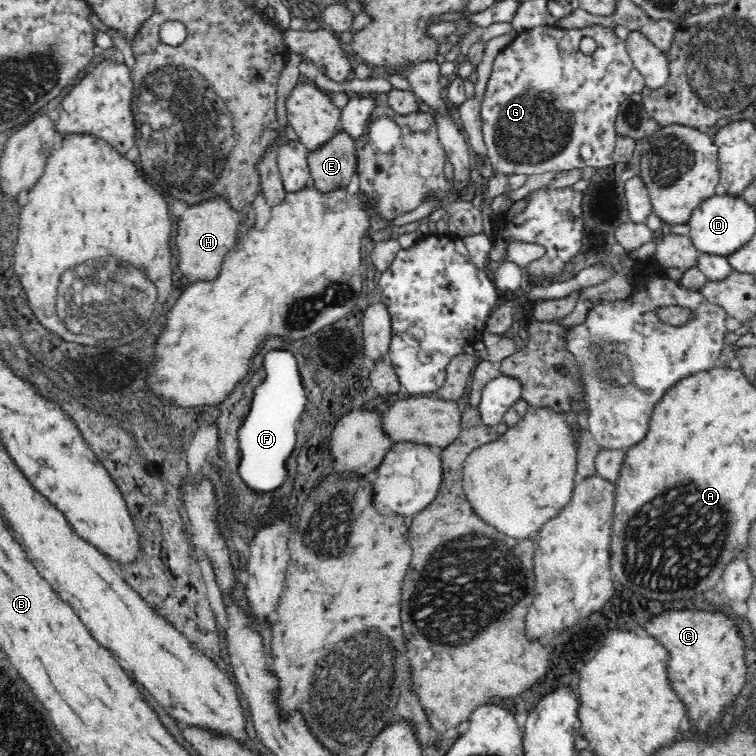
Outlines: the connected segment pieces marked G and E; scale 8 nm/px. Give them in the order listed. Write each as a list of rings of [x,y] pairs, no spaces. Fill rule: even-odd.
[[[588,25],[584,28],[560,29],[558,26],[539,26],[530,30],[518,33],[508,45],[506,45],[494,58],[492,65],[492,74],[486,86],[484,94],[481,96],[481,125],[483,132],[483,141],[487,146],[487,158],[492,165],[495,175],[491,176],[489,183],[486,184],[485,191],[482,191],[481,202],[487,202],[491,206],[493,198],[498,195],[504,195],[509,190],[508,175],[512,174],[544,174],[544,172],[562,170],[574,170],[574,168],[583,169],[586,166],[592,166],[596,170],[610,168],[615,163],[613,152],[616,144],[617,132],[615,129],[616,116],[619,114],[620,104],[634,93],[640,93],[645,86],[645,79],[639,74],[630,59],[625,40],[620,39],[613,28],[603,25]],[[582,38],[594,38],[597,46],[596,50],[590,55],[584,54],[580,50],[580,40]]]
[[[340,130],[327,143],[309,153],[307,163],[316,189],[327,193],[348,186],[357,168],[354,142],[346,131]]]

